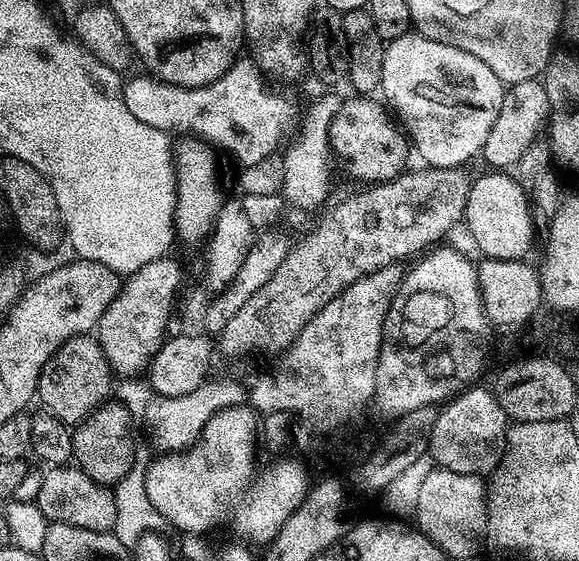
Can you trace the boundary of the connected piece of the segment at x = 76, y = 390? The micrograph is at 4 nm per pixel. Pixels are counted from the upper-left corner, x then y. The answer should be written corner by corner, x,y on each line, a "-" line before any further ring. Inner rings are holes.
91,334
79,335
70,341
66,341
46,361
46,365
40,374
38,399
39,402
44,402
43,410
47,412
47,414
58,417
69,425
79,425
83,423
88,416
94,414
102,404
109,402
111,395
108,394
112,391
112,381
114,381
114,374
110,364
107,363
99,340

